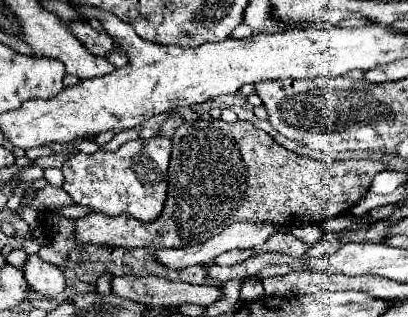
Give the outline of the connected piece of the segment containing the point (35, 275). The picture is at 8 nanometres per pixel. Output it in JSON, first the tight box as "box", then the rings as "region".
{"box":[25,255,65,299],"region":[[[29,255],[27,269],[25,269],[25,281],[35,293],[43,295],[45,299],[57,299],[65,289],[63,273],[55,265],[39,259],[37,255]]]}

